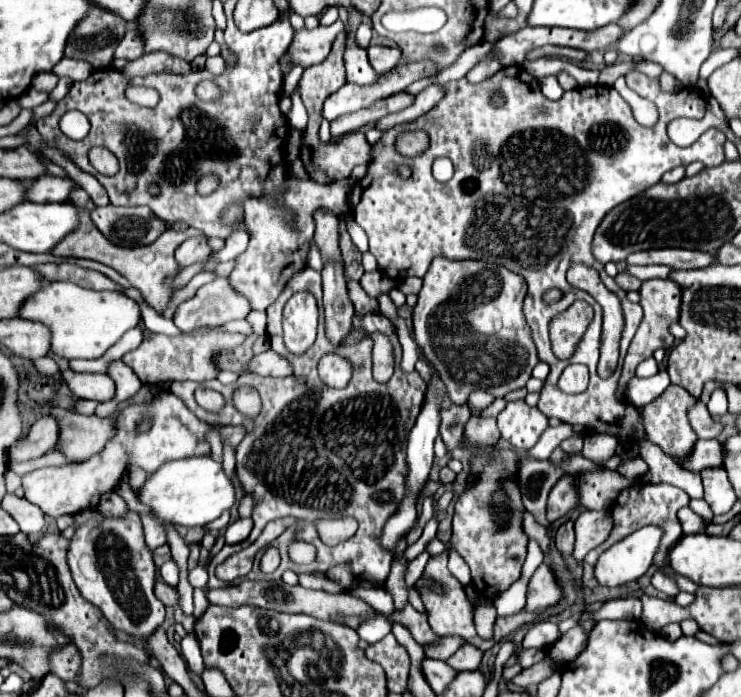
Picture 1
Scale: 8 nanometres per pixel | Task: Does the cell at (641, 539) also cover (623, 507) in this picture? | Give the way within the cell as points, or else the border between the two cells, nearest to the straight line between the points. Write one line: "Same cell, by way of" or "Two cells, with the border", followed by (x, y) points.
Two cells, with the border (604, 553), (614, 544), (621, 542), (632, 532), (644, 526), (661, 526), (664, 529), (664, 536), (660, 542), (658, 552), (654, 556), (653, 566)

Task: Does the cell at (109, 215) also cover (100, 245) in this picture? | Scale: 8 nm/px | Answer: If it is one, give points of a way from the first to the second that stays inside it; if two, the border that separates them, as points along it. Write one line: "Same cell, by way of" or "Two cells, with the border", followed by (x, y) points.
Two cells, with the border (91, 212), (91, 219), (96, 228), (110, 242), (118, 246), (134, 247), (154, 242)

